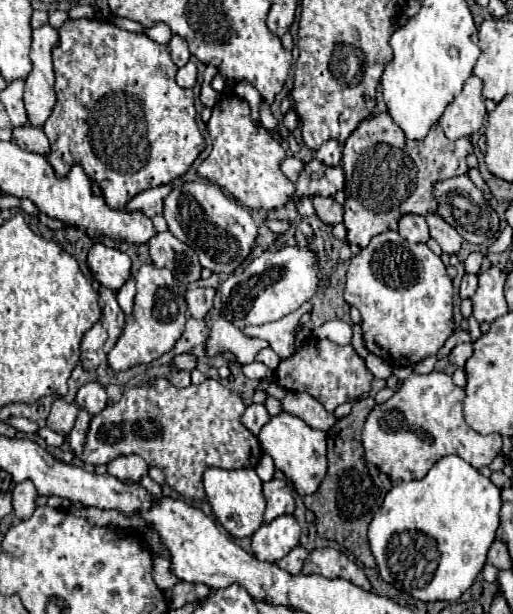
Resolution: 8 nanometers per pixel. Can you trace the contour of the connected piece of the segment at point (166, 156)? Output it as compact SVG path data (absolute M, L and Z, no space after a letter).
M67 19L59 27L59 43L53 49L53 71L57 103L43 125L51 143L47 161L57 177L63 177L73 163L83 165L111 209L123 209L129 199L149 187L175 181L205 149L195 121L193 91L175 83L177 65L167 45L153 43L143 33L123 31L103 19Z

